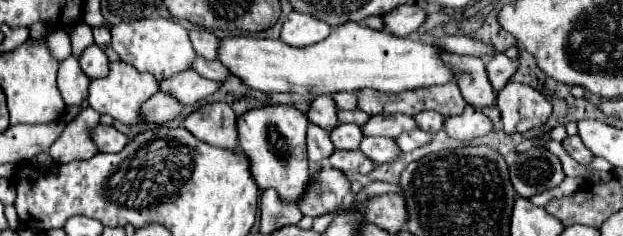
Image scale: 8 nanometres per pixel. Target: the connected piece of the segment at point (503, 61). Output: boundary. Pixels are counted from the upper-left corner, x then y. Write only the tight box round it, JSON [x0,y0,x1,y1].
[486,53,520,91]

